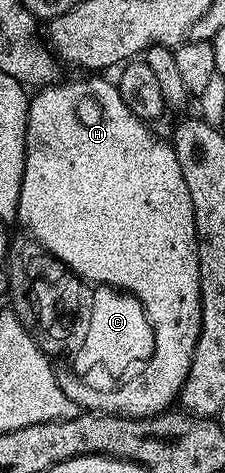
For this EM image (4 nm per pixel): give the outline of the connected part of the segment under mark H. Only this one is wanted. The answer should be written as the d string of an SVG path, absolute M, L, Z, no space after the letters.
M93 74L90 80L73 80L70 84L54 82L38 91L29 102L27 118L27 146L25 147L25 165L23 166L23 182L19 190L19 206L17 220L24 231L34 236L52 256L56 256L68 271L80 276L82 280L93 286L108 285L121 289L134 296L145 308L146 316L154 330L154 352L148 361L140 365L138 376L130 375L122 379L116 386L107 389L92 389L84 379L73 372L72 367L56 369L59 390L77 404L78 409L87 412L102 412L112 416L127 418L147 418L168 413L169 408L181 395L181 388L187 382L187 374L191 370L191 358L195 354L195 346L201 333L201 279L199 278L199 254L197 253L197 231L195 230L195 214L191 206L191 194L187 190L187 182L183 178L183 170L177 161L177 155L168 139L160 140L152 132L150 125L140 120L131 110L127 110L127 102L119 94L116 83L112 79L100 80L100 75Z

